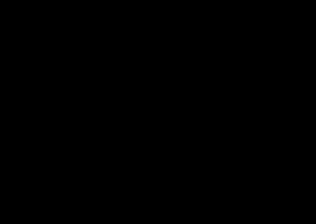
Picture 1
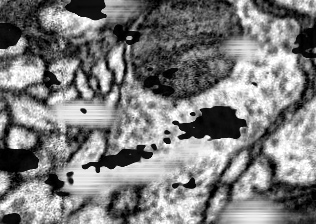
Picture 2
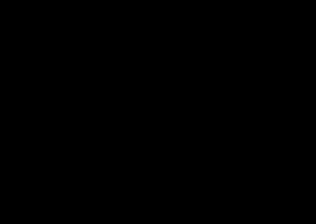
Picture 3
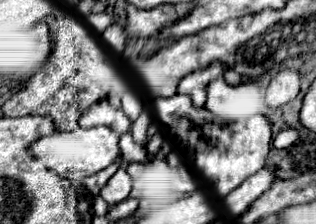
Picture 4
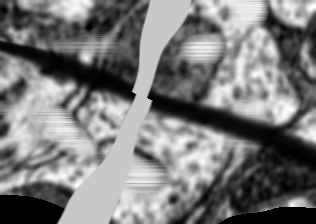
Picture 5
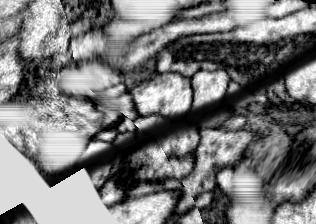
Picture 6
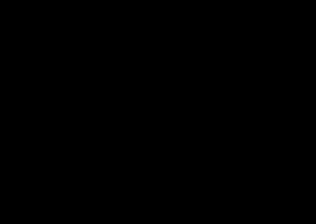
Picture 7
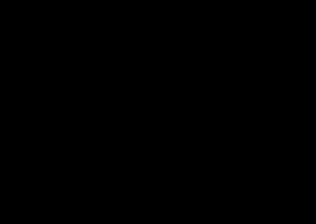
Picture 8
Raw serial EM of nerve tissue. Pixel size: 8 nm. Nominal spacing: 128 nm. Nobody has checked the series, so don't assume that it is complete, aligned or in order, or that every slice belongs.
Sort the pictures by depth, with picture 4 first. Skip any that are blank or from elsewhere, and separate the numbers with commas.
4, 6, 5, 2

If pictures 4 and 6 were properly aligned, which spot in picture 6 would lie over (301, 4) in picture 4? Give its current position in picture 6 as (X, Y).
(313, 27)

